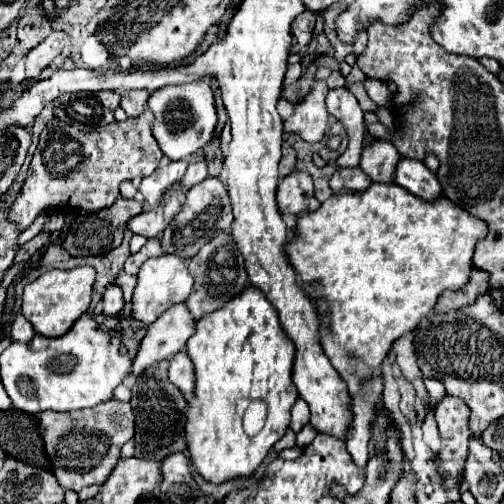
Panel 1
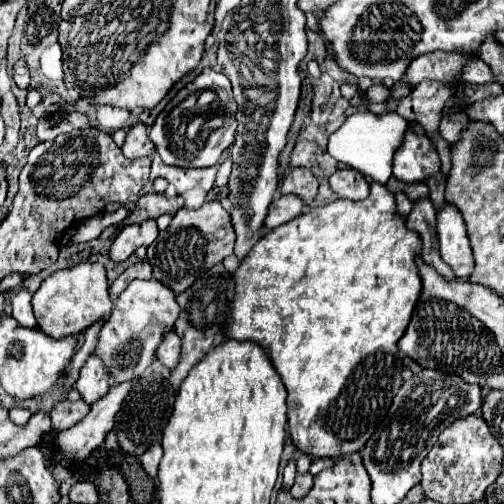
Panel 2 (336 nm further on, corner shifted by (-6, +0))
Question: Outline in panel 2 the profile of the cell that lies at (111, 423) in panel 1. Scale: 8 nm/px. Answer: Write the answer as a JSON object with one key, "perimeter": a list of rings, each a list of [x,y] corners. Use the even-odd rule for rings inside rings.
{"perimeter":[[[64,400],[54,406],[54,410],[50,412],[50,420],[56,430],[66,430],[66,428],[72,428],[74,424],[78,424],[80,420],[84,420],[84,416],[88,416],[88,412],[90,412],[90,406],[84,400],[78,400],[78,402]]]}

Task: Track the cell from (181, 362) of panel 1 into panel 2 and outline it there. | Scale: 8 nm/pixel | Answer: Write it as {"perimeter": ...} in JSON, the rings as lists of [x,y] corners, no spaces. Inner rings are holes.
{"perimeter":[[[168,332],[168,334],[164,336],[164,340],[160,342],[158,350],[156,350],[156,358],[158,358],[168,370],[172,370],[174,364],[178,364],[180,350],[182,350],[182,342],[178,340],[178,334],[176,334],[176,332]]]}

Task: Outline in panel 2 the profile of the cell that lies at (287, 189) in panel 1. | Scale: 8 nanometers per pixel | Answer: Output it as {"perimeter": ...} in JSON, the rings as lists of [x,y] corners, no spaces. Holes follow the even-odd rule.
{"perimeter":[[[276,196],[268,208],[268,216],[266,216],[266,228],[278,228],[280,224],[290,222],[292,218],[296,218],[300,212],[304,210],[302,200],[298,200],[298,196]]]}

